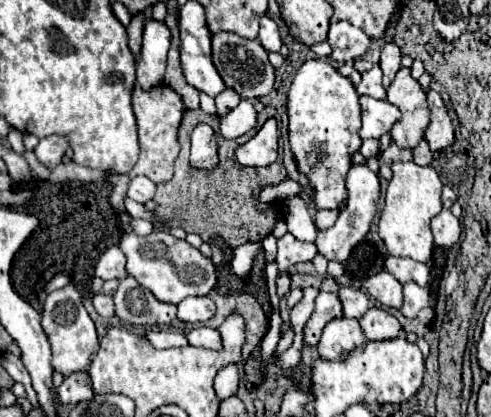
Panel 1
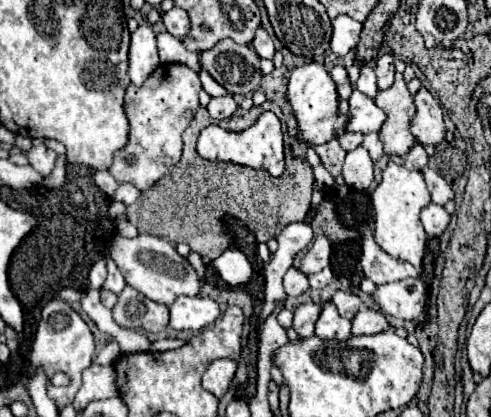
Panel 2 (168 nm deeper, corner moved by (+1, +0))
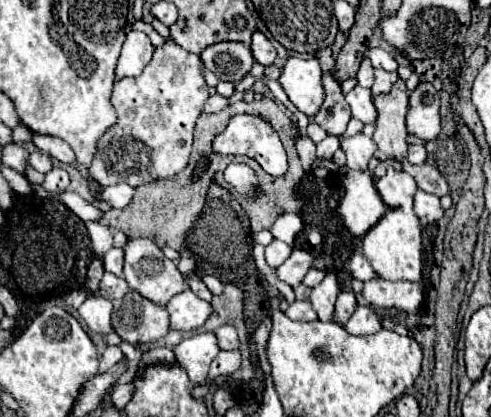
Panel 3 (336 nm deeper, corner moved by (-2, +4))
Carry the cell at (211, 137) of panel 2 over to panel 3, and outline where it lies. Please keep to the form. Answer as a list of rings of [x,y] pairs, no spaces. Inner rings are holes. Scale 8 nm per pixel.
[[[239,114],[239,116],[231,118],[225,132],[221,132],[213,140],[213,150],[219,154],[225,154],[225,156],[227,154],[243,154],[243,156],[255,158],[261,164],[261,168],[271,176],[283,176],[287,172],[287,154],[283,150],[283,144],[279,140],[277,132],[259,116]]]

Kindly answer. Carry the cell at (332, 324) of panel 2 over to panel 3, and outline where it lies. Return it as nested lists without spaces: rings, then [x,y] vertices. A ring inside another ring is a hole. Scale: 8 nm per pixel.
[[[327,274],[323,278],[323,282],[319,282],[313,288],[313,292],[311,292],[311,304],[313,304],[315,312],[319,314],[319,320],[323,320],[323,322],[331,320],[337,294],[339,294],[339,284],[337,284],[337,278],[333,274]]]

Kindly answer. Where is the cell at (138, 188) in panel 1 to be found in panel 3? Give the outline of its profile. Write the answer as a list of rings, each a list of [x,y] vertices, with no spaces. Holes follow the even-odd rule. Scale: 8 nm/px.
[[[115,184],[115,186],[107,186],[101,192],[101,200],[105,200],[111,208],[125,208],[131,202],[133,196],[133,188],[129,184]]]

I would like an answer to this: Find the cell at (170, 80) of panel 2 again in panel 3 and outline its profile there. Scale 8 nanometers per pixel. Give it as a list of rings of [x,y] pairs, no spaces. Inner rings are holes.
[[[171,40],[155,48],[153,60],[145,66],[145,70],[139,76],[121,78],[115,82],[111,104],[117,110],[117,122],[99,138],[95,160],[89,166],[89,178],[93,178],[101,186],[127,182],[131,188],[137,188],[147,182],[159,178],[173,178],[175,174],[179,174],[187,166],[193,142],[193,128],[199,114],[203,112],[207,98],[209,98],[209,86],[203,78],[203,64],[199,56],[179,48]]]

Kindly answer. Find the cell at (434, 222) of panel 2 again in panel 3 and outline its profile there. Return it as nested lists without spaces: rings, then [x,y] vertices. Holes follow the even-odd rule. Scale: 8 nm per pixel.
[[[417,190],[413,208],[415,208],[415,214],[419,216],[423,226],[427,226],[431,222],[437,222],[443,216],[443,210],[439,206],[439,198],[435,194],[427,194],[423,190]]]

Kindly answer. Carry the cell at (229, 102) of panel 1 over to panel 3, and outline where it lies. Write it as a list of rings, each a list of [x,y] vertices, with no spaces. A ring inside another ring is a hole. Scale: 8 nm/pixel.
[[[215,94],[215,96],[211,96],[211,98],[207,100],[207,104],[205,104],[203,112],[205,112],[205,114],[217,114],[217,112],[221,112],[227,104],[229,104],[229,100],[227,100],[227,98],[223,98],[223,96]]]

